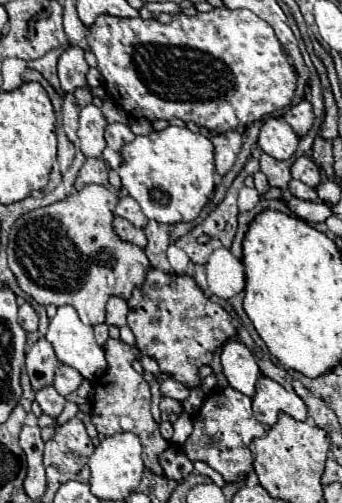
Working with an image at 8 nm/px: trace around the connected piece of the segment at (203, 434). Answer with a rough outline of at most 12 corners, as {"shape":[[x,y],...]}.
{"shape":[[209,394],[181,446],[225,482],[253,470],[249,444],[265,428],[251,398]]}

